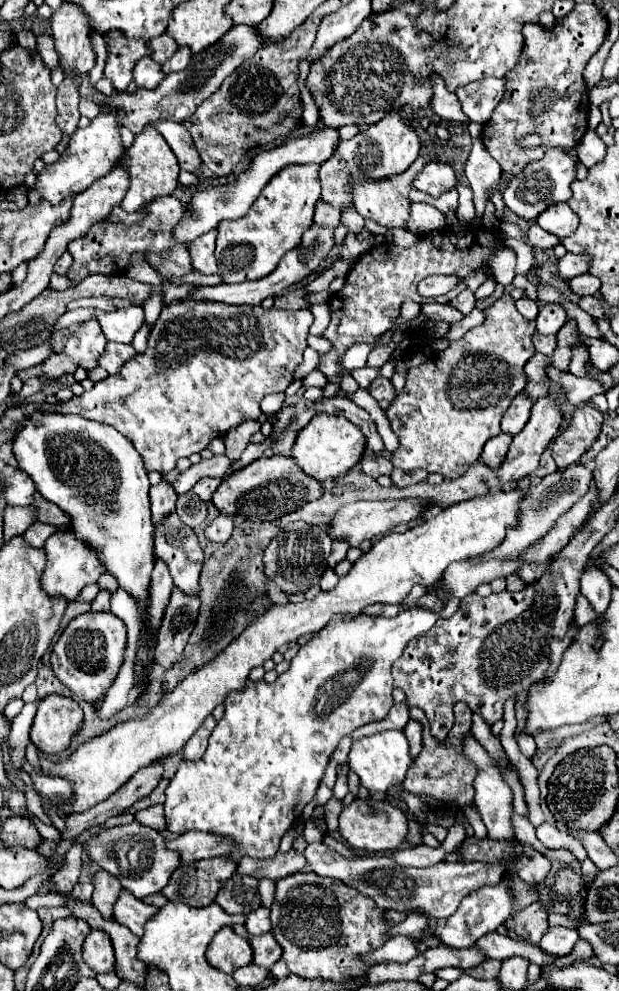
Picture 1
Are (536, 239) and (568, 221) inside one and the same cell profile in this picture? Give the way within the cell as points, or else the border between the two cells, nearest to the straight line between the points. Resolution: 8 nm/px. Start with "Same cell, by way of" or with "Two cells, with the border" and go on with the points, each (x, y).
Two cells, with the border (536, 222), (540, 227), (542, 227), (542, 229), (544, 229), (544, 231), (552, 233), (552, 235), (555, 235), (558, 239), (561, 240)

